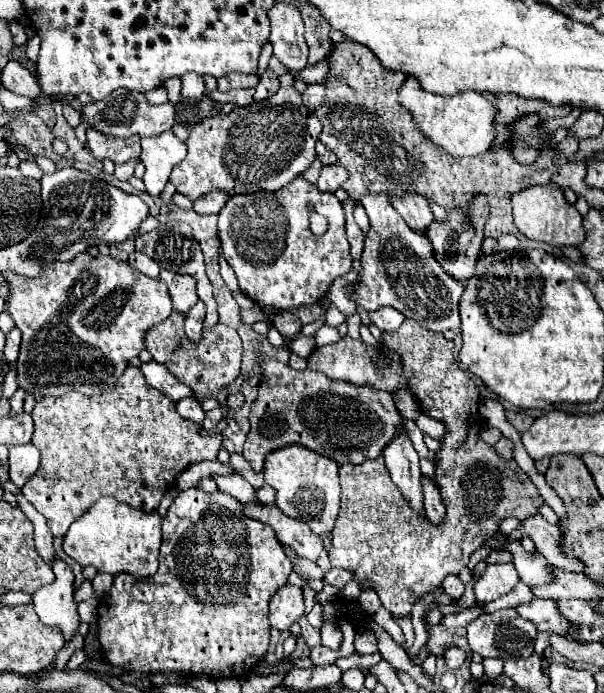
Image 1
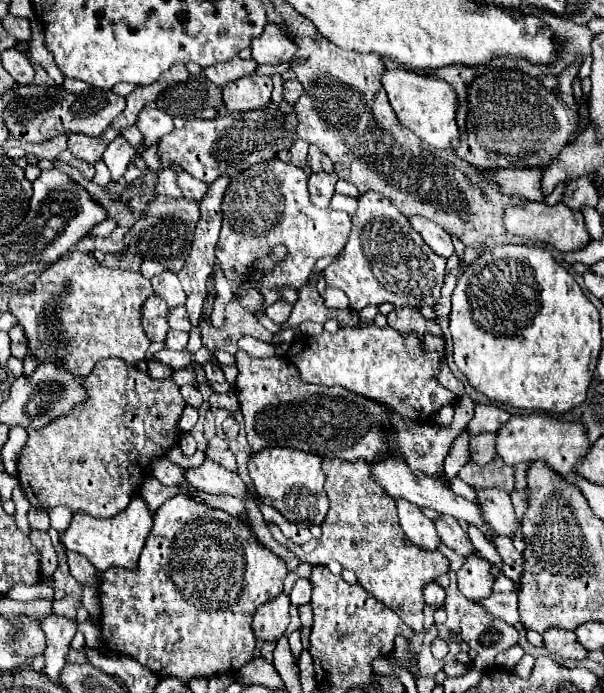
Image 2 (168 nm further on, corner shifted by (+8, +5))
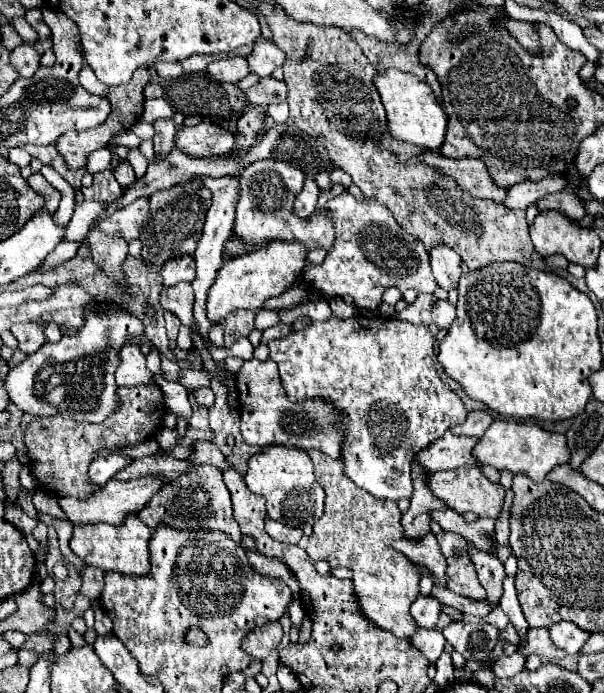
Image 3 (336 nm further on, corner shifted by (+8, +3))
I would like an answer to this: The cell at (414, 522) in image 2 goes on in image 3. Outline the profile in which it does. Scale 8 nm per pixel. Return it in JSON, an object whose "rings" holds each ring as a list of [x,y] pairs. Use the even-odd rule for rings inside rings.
{"rings":[[[428,533],[428,537],[424,537],[424,541],[420,541],[420,545],[412,545],[412,541],[398,539],[392,543],[392,549],[398,549],[400,553],[404,553],[412,563],[426,567],[430,571],[430,575],[438,581],[438,585],[446,589],[446,561],[444,561],[440,547],[436,545],[436,537],[432,533]]]}

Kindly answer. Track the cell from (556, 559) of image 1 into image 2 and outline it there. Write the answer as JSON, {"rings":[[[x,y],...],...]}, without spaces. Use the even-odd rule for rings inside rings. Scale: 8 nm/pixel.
{"rings":[[[488,489],[488,491],[478,491],[478,501],[484,519],[492,523],[494,531],[500,531],[500,535],[514,537],[516,531],[522,529],[522,523],[516,519],[514,505],[508,497],[508,493],[500,489]]]}

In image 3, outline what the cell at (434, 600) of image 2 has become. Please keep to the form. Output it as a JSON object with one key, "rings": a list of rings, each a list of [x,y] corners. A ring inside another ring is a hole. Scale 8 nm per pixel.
{"rings":[[[420,595],[410,607],[410,615],[418,627],[434,629],[440,615],[440,603],[428,595]]]}

